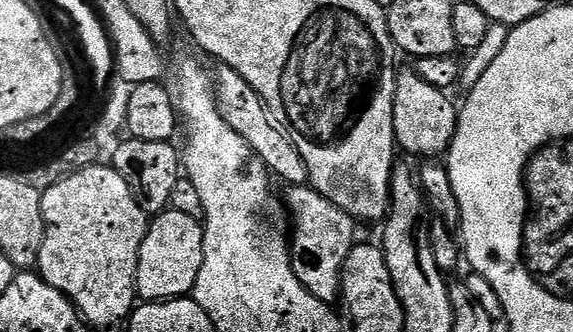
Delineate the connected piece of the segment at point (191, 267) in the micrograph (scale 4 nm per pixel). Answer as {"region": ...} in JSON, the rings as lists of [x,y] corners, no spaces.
{"region":[[[170,209],[160,211],[150,220],[147,236],[141,245],[135,278],[138,298],[143,301],[162,301],[190,296],[197,273],[201,273],[202,260],[202,222]]]}

